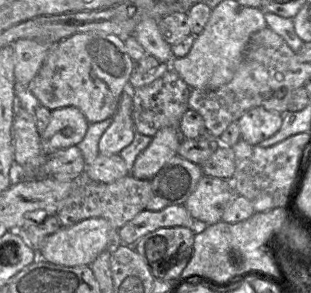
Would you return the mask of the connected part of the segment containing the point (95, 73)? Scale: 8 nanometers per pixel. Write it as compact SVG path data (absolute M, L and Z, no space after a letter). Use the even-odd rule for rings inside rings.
M102 31L75 33L52 46L28 88L33 100L49 110L73 106L84 114L89 123L96 123L113 117L123 88L133 71L133 60L128 55L122 38Z

